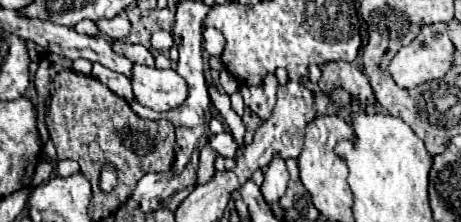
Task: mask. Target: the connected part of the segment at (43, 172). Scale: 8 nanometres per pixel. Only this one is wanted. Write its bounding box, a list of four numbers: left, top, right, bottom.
[32,162,52,186]

